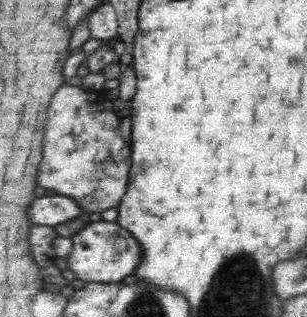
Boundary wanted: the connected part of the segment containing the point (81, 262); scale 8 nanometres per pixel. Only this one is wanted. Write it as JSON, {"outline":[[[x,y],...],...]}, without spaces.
{"outline":[[[90,221],[85,228],[81,228],[77,234],[71,236],[71,252],[67,254],[68,269],[73,271],[75,278],[86,283],[111,284],[118,283],[125,276],[133,274],[141,260],[141,248],[137,240],[129,234],[127,229],[121,228],[116,222]]]}

